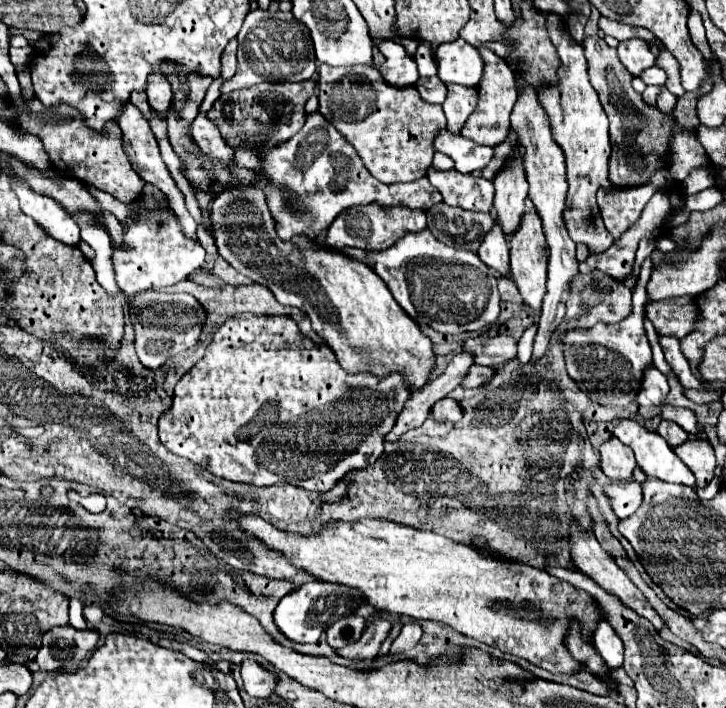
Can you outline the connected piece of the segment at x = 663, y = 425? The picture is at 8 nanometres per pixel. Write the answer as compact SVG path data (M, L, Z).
M662 420L656 432L658 432L658 434L660 434L672 448L676 448L676 446L680 446L682 442L688 440L688 432L682 430L678 424L668 422L668 420Z

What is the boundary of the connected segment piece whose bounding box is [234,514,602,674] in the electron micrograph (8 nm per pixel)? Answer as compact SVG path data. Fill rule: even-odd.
M236 514L234 522L240 526L242 532L258 538L272 552L284 554L292 566L296 564L300 570L316 576L318 580L358 588L368 598L368 604L372 604L378 612L410 616L414 620L444 622L464 636L490 644L506 654L526 658L528 662L542 666L554 674L572 674L582 668L580 662L576 662L564 648L568 620L576 616L582 622L582 630L586 630L584 636L590 638L596 628L596 622L602 618L598 612L598 604L594 604L594 598L590 594L574 590L570 584L550 576L546 570L538 570L516 562L492 560L466 544L400 522L380 518L364 518L358 522L330 522L320 532L310 536L278 530L274 524L266 522L264 518L258 518L256 514Z

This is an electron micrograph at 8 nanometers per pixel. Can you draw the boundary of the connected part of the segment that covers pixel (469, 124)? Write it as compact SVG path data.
M478 48L478 52L482 54L482 60L484 60L482 82L476 88L478 106L476 106L474 114L470 114L470 118L466 120L466 124L462 128L462 136L472 140L472 142L476 142L476 144L498 146L498 142L504 142L504 138L506 138L506 134L510 130L510 112L512 112L514 102L516 102L514 74L508 68L508 64L500 56L490 52L488 48Z

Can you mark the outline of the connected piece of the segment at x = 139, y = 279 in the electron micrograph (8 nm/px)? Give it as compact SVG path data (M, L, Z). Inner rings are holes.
M140 198L132 202L130 208L138 210L138 220L124 222L128 244L122 248L114 248L112 252L116 282L122 292L130 296L152 288L158 290L162 286L170 286L188 278L188 274L204 266L206 250L196 238L186 238L186 234L182 234L178 216L168 206L150 210L146 208L146 198ZM144 222L150 222L150 224L144 224Z

